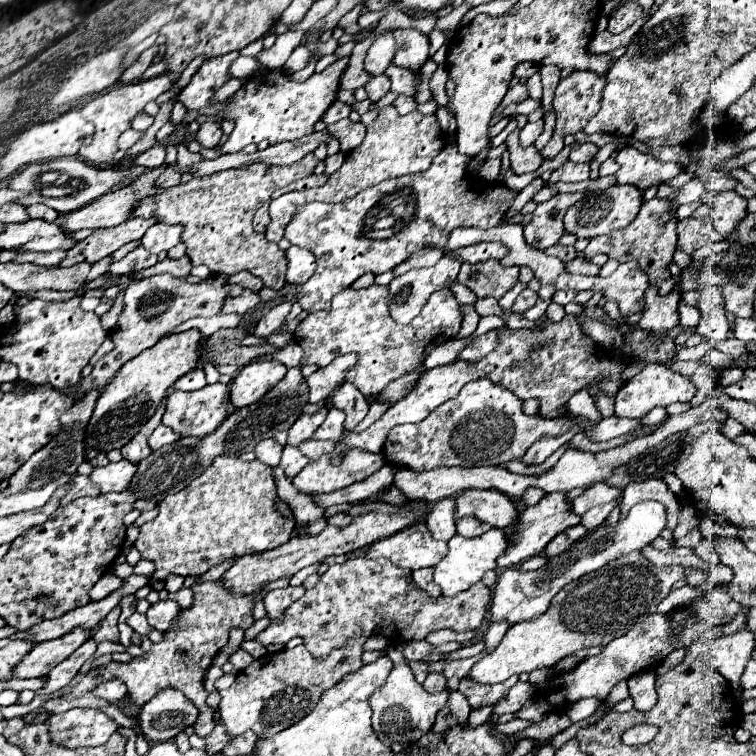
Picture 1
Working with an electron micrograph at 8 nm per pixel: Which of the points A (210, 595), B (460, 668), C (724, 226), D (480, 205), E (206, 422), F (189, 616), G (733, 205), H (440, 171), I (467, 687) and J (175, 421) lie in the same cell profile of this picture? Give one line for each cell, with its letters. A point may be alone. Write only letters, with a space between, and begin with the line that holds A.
A F
B
C G
D H
E J
I

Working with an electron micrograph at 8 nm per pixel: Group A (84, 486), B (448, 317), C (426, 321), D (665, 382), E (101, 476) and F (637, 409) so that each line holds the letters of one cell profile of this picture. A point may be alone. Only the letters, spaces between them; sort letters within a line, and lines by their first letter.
A
B C
D F
E

